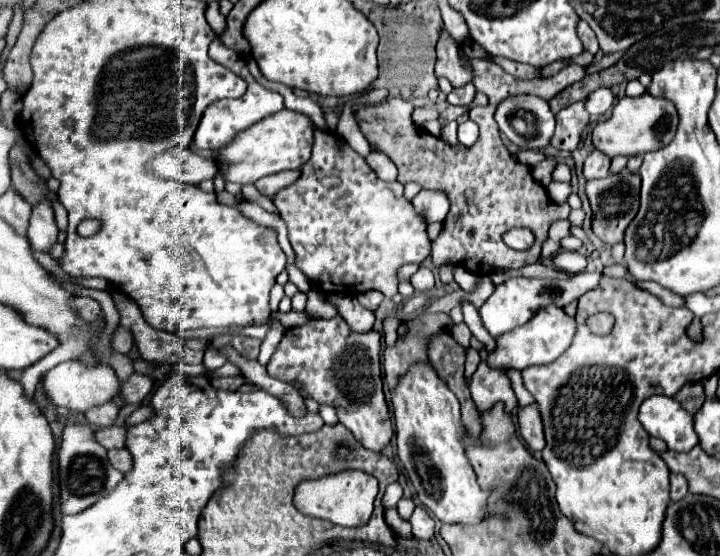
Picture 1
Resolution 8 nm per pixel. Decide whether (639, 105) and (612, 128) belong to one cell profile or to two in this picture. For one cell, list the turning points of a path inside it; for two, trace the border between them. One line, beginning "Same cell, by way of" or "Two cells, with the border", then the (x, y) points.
Same cell, by way of (635, 129)

